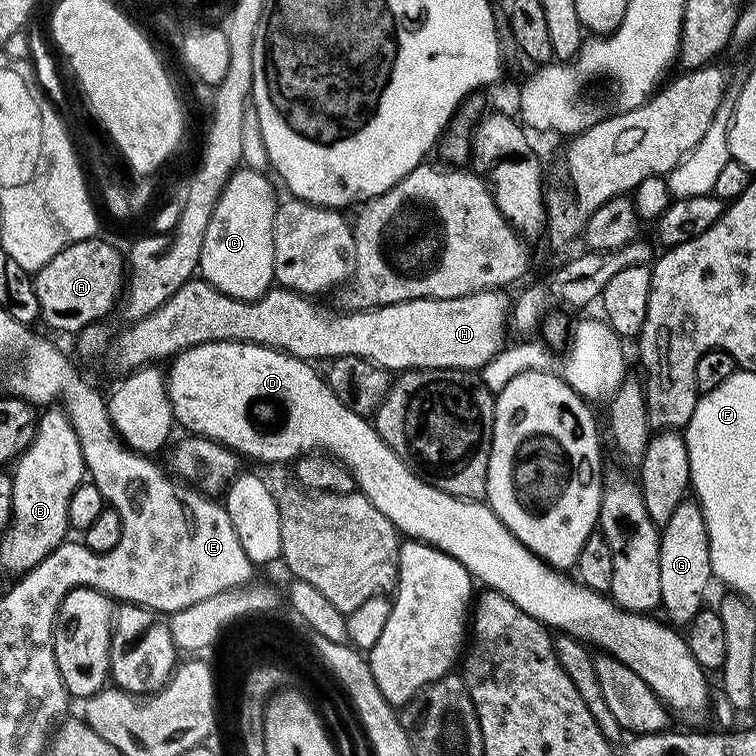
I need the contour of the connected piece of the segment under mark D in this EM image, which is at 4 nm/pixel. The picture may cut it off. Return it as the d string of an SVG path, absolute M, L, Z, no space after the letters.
M223 340L213 344L199 344L178 352L171 357L166 368L166 383L168 397L172 403L172 415L175 423L180 424L188 434L204 436L216 440L225 447L231 448L237 456L252 460L261 460L264 464L284 464L295 462L305 454L312 454L315 448L321 448L321 453L330 454L331 459L347 468L352 475L355 487L363 492L366 498L396 527L397 532L409 540L418 540L421 544L444 552L454 558L472 576L473 581L484 583L485 589L500 592L514 606L518 606L530 618L549 630L565 636L574 636L577 640L601 653L613 656L622 662L673 713L700 712L708 704L708 680L705 669L694 662L694 654L690 654L690 646L683 635L680 636L675 627L669 626L663 619L643 612L627 612L619 608L603 592L595 592L579 580L563 571L551 568L545 560L540 560L510 530L498 517L492 513L487 503L476 498L451 496L434 485L426 483L416 475L386 446L384 439L377 434L375 427L365 417L354 414L328 389L327 379L315 372L313 365L287 352L279 352L277 348L263 348L261 344L243 344L237 340Z

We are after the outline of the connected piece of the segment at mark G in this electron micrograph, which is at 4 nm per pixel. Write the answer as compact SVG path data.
M685 498L675 508L670 522L660 528L660 549L658 550L658 571L662 582L660 608L667 623L672 626L687 626L705 607L704 595L708 583L713 583L712 563L708 531L702 518L700 503L694 498Z

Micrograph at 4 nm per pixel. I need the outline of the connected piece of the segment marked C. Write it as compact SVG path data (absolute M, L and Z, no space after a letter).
M239 167L216 203L202 242L199 275L220 292L239 300L257 300L274 284L274 218L278 195L264 172Z

